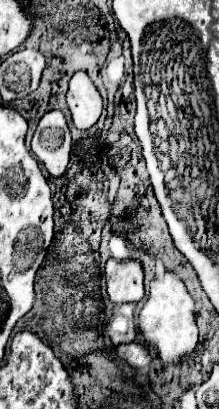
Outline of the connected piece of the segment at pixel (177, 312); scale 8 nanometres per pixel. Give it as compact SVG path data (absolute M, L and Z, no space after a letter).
M166 271L160 279L154 279L150 283L150 297L140 311L140 331L146 339L146 345L158 349L162 363L170 363L194 351L198 343L198 327L194 313L194 299L190 297L184 281L176 273Z

